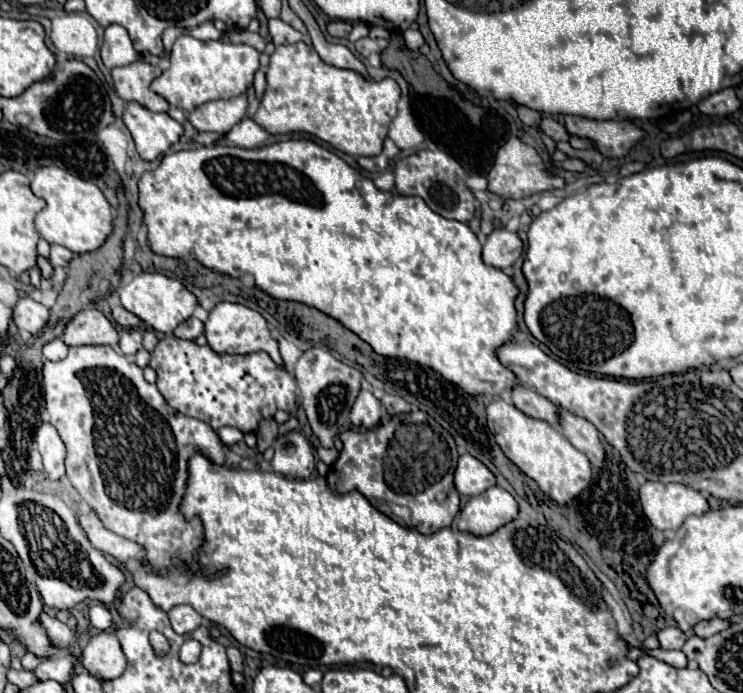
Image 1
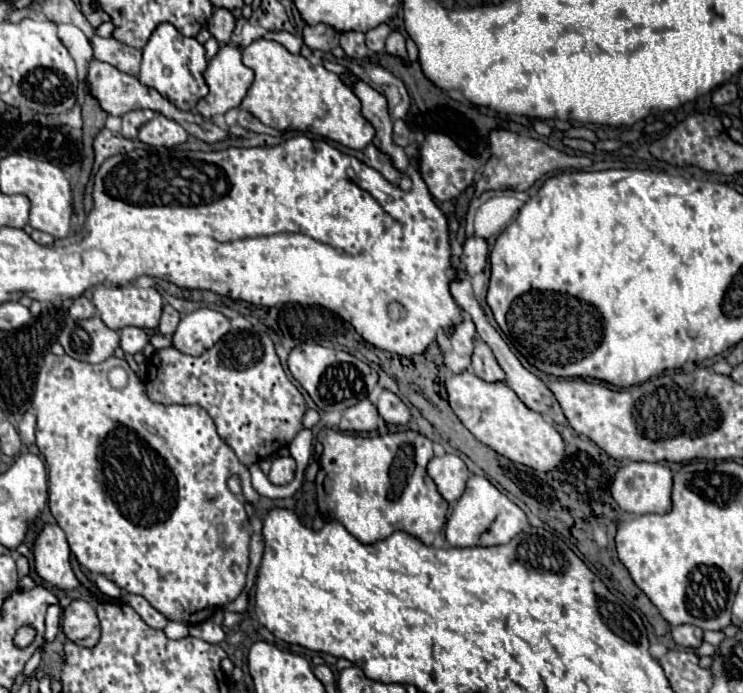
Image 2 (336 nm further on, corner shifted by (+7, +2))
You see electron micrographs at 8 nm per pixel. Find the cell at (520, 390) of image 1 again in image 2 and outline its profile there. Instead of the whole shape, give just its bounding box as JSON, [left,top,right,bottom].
[471,339,505,381]

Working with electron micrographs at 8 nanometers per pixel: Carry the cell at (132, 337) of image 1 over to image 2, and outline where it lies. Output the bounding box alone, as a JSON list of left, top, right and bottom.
[119,327,149,355]

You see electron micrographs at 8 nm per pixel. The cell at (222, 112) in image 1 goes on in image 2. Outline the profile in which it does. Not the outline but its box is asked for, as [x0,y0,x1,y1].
[197,43,253,119]

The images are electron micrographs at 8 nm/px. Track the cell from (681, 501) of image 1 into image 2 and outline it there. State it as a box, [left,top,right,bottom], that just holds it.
[611,461,671,513]

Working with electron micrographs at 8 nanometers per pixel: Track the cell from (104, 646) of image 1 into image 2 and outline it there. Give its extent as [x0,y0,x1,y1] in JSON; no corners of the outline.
[61,599,99,647]

